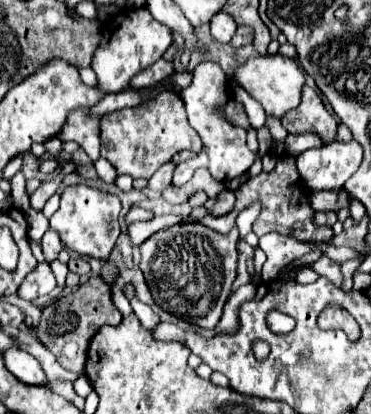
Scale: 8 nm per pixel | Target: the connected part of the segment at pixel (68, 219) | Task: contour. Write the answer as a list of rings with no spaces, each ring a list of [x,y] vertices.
[[[71,185],[65,187],[61,193],[61,205],[51,217],[51,229],[59,233],[61,243],[65,247],[77,251],[81,257],[109,259],[115,241],[121,233],[119,213],[121,213],[121,201],[117,195],[87,185]]]

